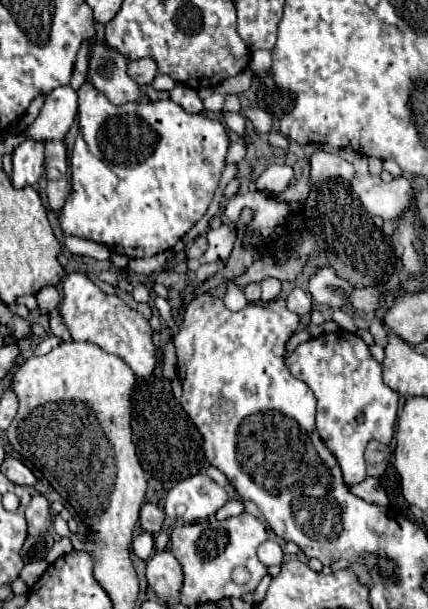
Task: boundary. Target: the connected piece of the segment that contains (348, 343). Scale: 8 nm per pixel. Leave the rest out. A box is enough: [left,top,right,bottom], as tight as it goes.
[286,329,400,485]

